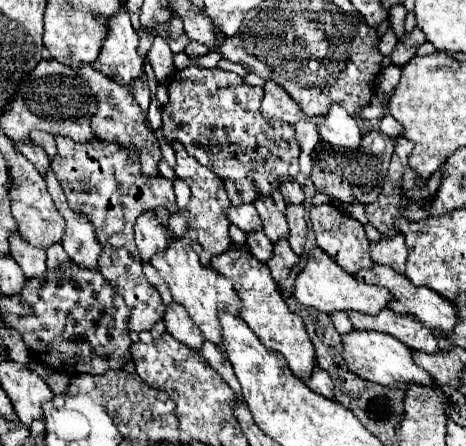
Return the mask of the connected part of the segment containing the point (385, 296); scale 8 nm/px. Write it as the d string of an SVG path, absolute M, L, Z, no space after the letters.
M314 248L308 254L308 260L304 264L304 268L300 270L300 274L296 276L294 282L294 290L292 290L294 298L298 302L302 302L304 306L312 306L324 314L330 314L334 310L356 310L356 312L364 312L364 314L376 314L382 308L386 308L392 300L390 292L386 288L376 288L370 284L360 284L356 278L352 278L348 272L344 272L324 250Z

